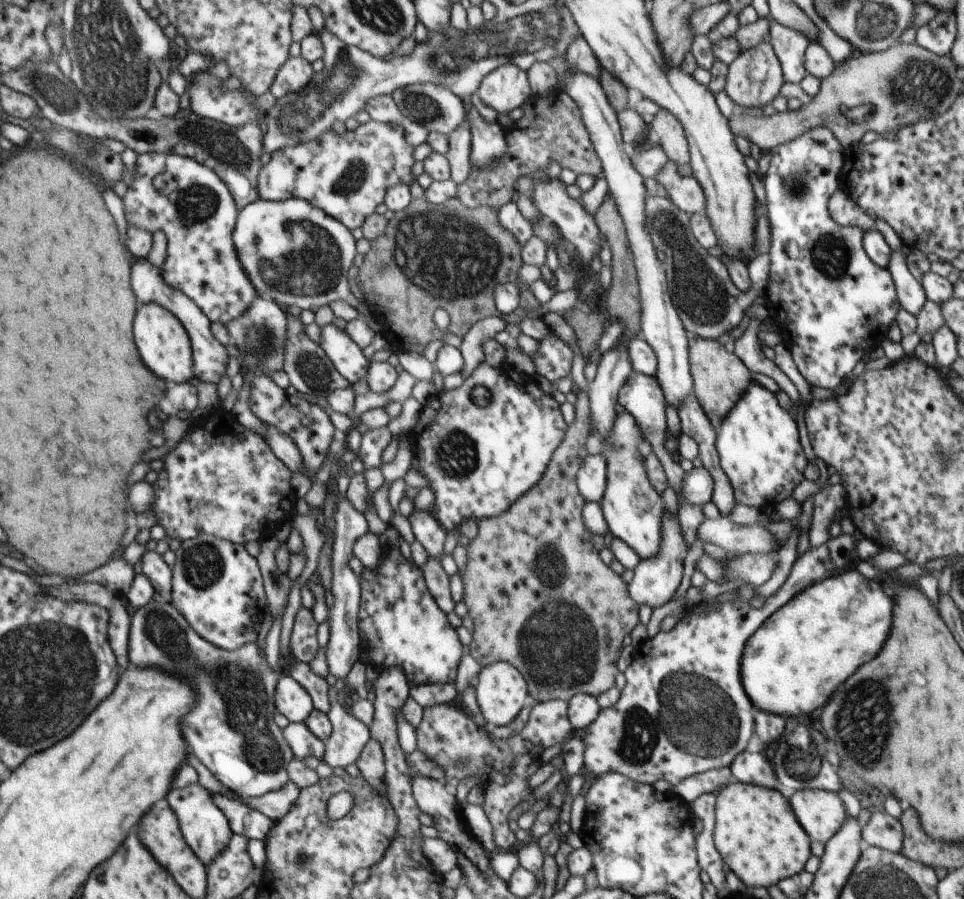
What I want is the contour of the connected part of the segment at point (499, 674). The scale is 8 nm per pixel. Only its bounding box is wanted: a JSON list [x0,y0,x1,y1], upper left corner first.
[476,661,526,724]

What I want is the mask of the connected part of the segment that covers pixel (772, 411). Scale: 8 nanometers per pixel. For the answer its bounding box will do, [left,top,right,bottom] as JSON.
[716,380,809,508]

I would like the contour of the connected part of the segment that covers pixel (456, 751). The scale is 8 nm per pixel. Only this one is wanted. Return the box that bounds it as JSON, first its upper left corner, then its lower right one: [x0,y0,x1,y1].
[415,699,573,852]

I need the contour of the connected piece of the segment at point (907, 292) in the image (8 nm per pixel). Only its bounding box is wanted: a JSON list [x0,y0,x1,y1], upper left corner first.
[888,250,928,317]

